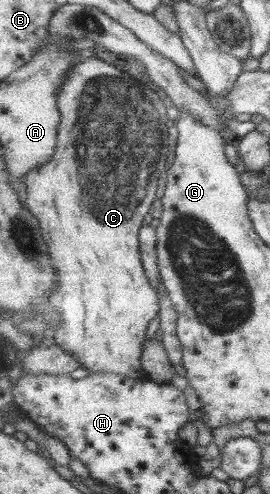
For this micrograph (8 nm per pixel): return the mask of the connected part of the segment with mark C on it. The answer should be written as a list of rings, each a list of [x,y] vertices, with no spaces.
[[[89,57],[79,60],[66,73],[59,102],[63,118],[58,150],[50,162],[38,166],[25,180],[27,205],[41,220],[53,262],[59,270],[61,286],[51,296],[51,304],[63,317],[55,335],[56,344],[73,355],[89,374],[144,377],[141,349],[147,338],[147,326],[158,316],[160,308],[157,292],[142,265],[138,232],[167,171],[166,99],[157,89],[147,86],[143,80],[138,81],[121,67]]]

